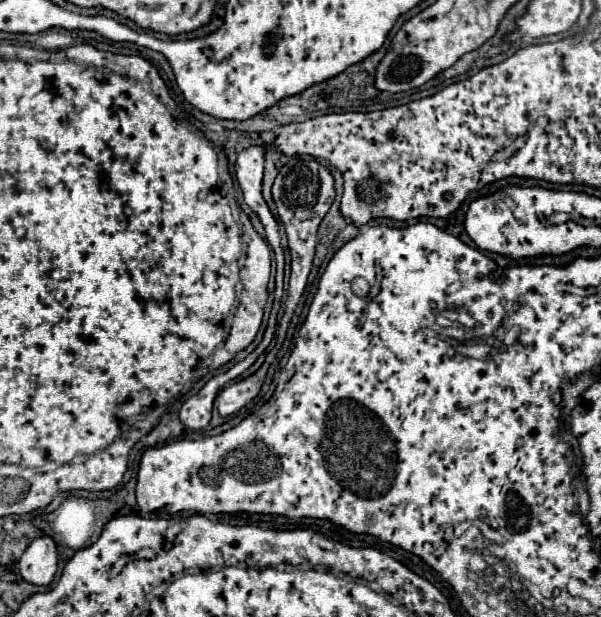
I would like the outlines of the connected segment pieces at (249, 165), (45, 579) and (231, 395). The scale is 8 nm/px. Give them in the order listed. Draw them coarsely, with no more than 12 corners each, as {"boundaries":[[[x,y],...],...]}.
{"boundaries":[[[265,146],[245,148],[235,176],[273,248],[273,214],[261,196]],[[49,536],[29,544],[19,560],[21,578],[49,586],[57,548]],[[267,366],[217,396],[221,416],[235,414],[259,394]]]}

